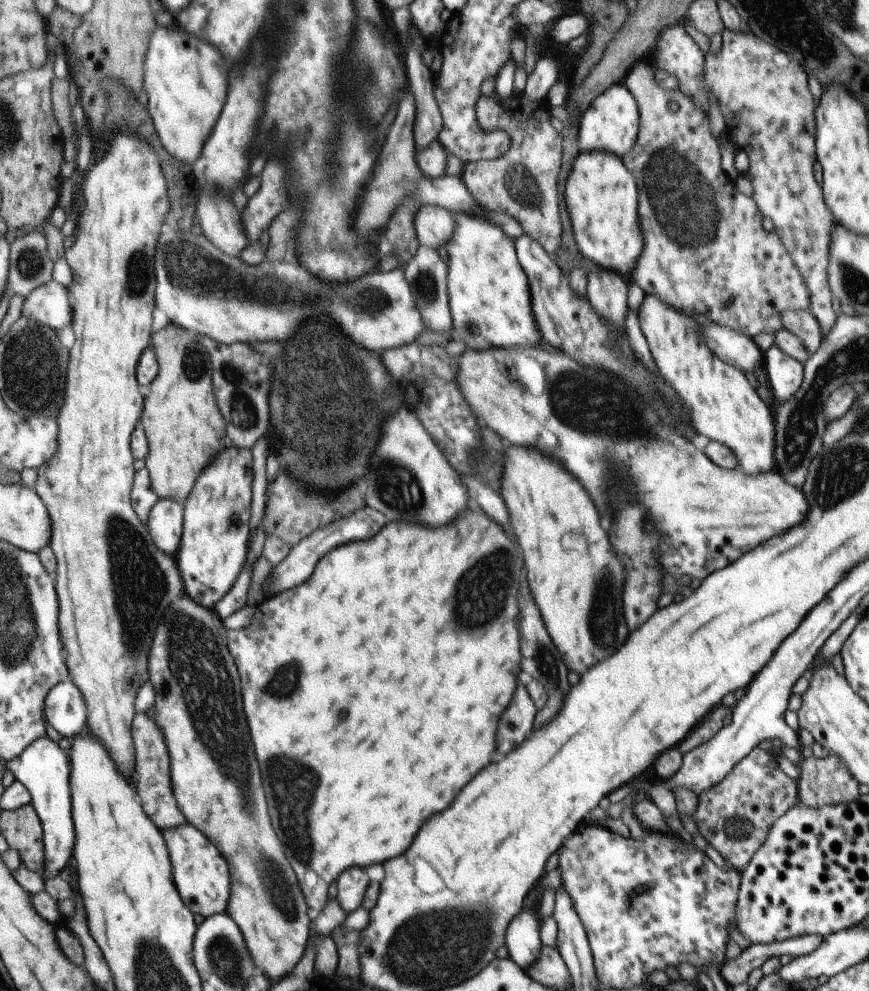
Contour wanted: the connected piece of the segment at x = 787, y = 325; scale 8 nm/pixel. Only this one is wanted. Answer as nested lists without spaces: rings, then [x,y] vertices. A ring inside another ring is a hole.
[[[791,310],[781,314],[783,328],[794,333],[812,354],[821,345],[823,332],[812,311]]]

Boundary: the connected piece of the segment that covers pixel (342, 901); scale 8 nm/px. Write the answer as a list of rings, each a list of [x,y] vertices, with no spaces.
[[[348,868],[348,872],[342,872],[340,880],[337,881],[337,903],[349,915],[358,910],[364,901],[368,889],[366,868]]]

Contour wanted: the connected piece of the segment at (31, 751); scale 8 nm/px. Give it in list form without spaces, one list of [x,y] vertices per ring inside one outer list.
[[[51,736],[34,740],[15,760],[4,764],[15,780],[22,782],[30,792],[31,804],[39,817],[44,840],[44,878],[58,876],[67,867],[73,856],[75,829],[72,819],[70,793],[70,756],[64,743],[55,743]]]

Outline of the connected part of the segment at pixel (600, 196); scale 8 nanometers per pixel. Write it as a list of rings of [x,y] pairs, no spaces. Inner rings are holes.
[[[581,152],[574,160],[572,172],[566,182],[566,205],[570,221],[572,221],[574,236],[578,249],[584,257],[596,262],[600,268],[616,270],[625,280],[631,279],[630,270],[636,268],[636,260],[640,258],[644,250],[644,234],[640,228],[640,216],[638,216],[638,194],[634,176],[624,166],[623,160],[618,156],[604,154],[604,152]]]

